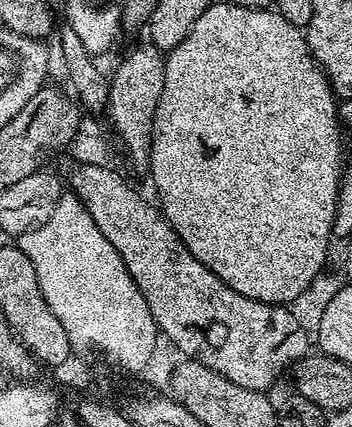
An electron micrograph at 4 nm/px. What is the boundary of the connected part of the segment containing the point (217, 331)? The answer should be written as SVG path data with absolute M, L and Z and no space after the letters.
M82 164L71 179L73 195L93 215L93 223L97 223L101 235L113 243L115 250L121 255L129 275L137 283L145 303L149 303L149 311L155 320L155 326L164 338L167 337L183 352L184 358L201 363L237 383L237 387L252 389L258 393L270 390L270 385L290 370L296 361L308 356L307 333L303 325L290 312L290 308L282 305L261 303L257 299L249 299L249 295L241 295L241 291L233 291L205 263L201 263L191 254L189 247L181 243L177 231L168 223L167 216L158 204L146 201L129 182L125 181L115 170L106 164Z

